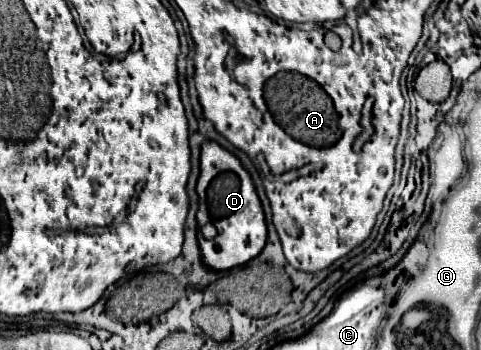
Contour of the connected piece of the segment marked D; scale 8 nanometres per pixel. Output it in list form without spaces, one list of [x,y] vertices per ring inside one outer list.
[[[207,141],[201,147],[201,173],[195,189],[199,195],[197,227],[201,227],[203,209],[205,209],[203,205],[207,205],[209,221],[217,229],[217,235],[211,241],[205,239],[197,241],[201,247],[201,261],[205,263],[205,267],[209,267],[211,271],[227,271],[257,257],[267,237],[265,215],[261,209],[261,201],[255,193],[255,187],[251,183],[251,177],[247,175],[239,159],[231,155],[227,149],[223,149],[221,145]]]

